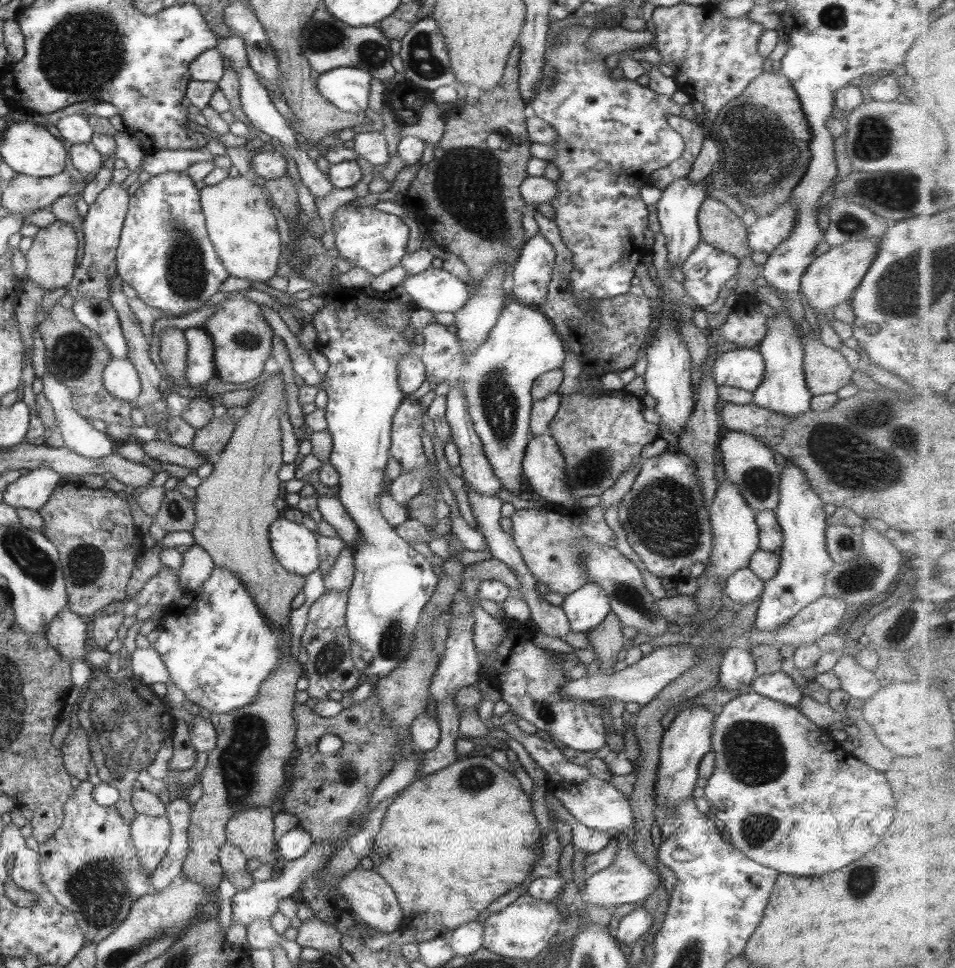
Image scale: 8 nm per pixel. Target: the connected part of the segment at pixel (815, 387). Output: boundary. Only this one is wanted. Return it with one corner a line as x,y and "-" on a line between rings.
804,339
802,344
804,380
808,392
812,395
834,394
839,388
850,382
852,369
837,350
826,348
819,340

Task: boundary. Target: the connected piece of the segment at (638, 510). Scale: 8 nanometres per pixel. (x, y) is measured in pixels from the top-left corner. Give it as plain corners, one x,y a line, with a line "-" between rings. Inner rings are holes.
678,449
672,453
665,451
658,456
650,455
649,459
643,461
639,464
640,470
631,488
622,496
617,508
617,518
625,531
627,543
653,576
657,578
683,576
686,579
698,579
708,562
713,532
710,529
707,508
703,504
701,488
694,474
696,469
693,462

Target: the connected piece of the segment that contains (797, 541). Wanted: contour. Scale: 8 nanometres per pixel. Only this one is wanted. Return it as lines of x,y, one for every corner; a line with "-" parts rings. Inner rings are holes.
793,464
780,469
779,500
774,508
777,524
782,530
782,545
777,551
779,566
773,578
765,580
759,597
759,608
752,626
759,632
773,632
783,626
799,610
823,596
827,571
833,566
825,546
824,502
809,486
805,474

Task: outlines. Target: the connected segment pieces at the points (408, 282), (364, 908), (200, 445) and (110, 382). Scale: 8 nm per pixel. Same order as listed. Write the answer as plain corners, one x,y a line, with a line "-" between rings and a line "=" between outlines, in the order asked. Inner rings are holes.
426,268
415,276
404,278
400,286
417,309
423,308
429,312
453,313
470,296
468,282
462,282
440,268
=
357,867
348,874
341,876
340,881
335,884
335,889
347,901
359,922
369,926
379,934
393,933
402,928
403,915
396,896
389,884
383,881
383,878
380,878
374,871
365,871
=
225,414
222,417
212,418
203,428
195,430
191,440
191,449
205,461
213,465
219,460
221,452
227,444
235,419
=
111,357
103,368
101,379
105,391
118,400
130,403
139,395
140,379
127,359

